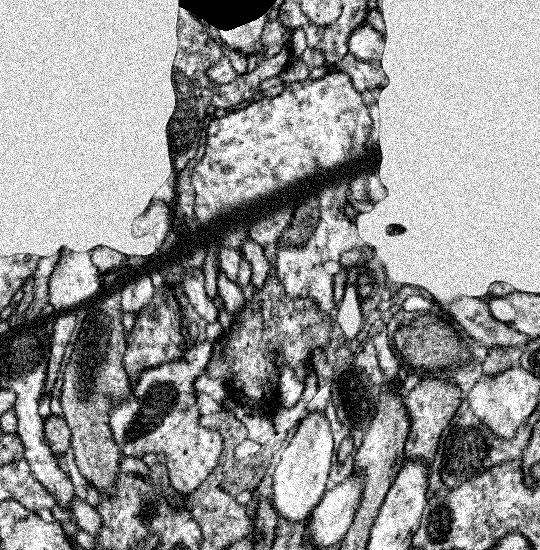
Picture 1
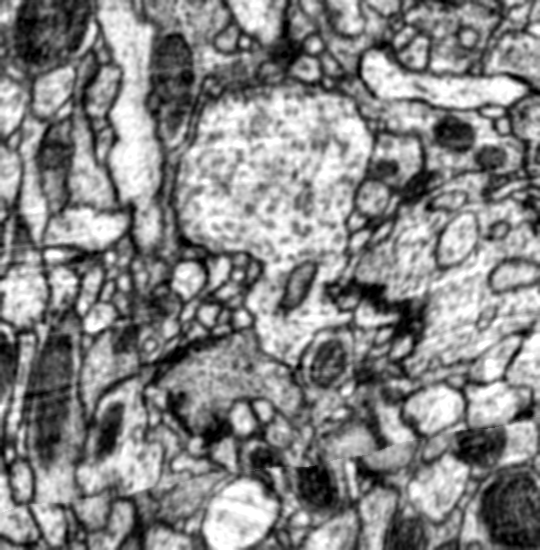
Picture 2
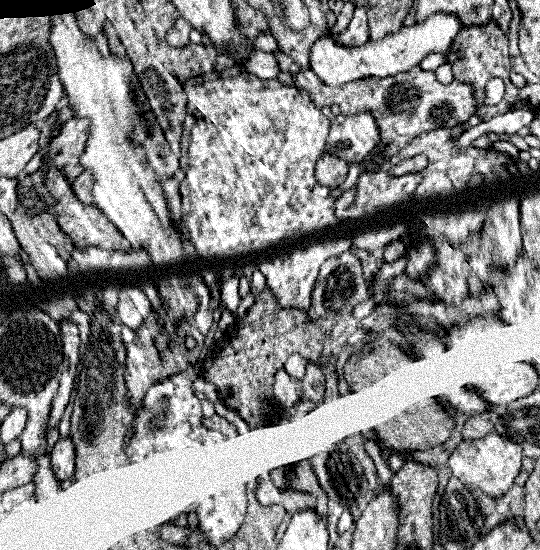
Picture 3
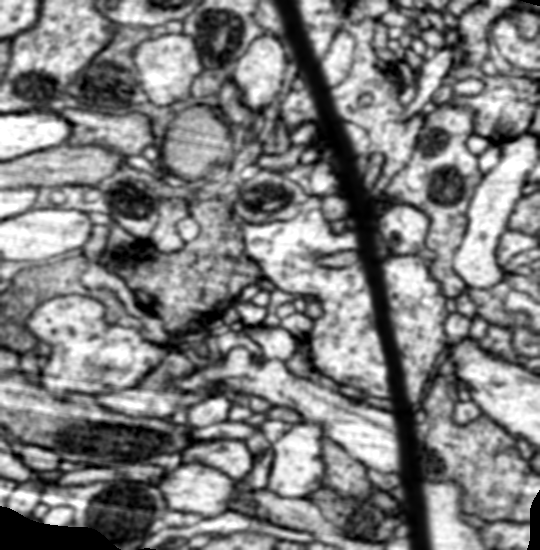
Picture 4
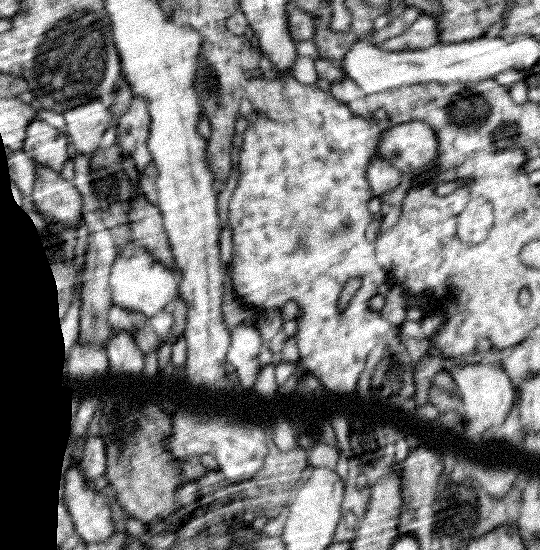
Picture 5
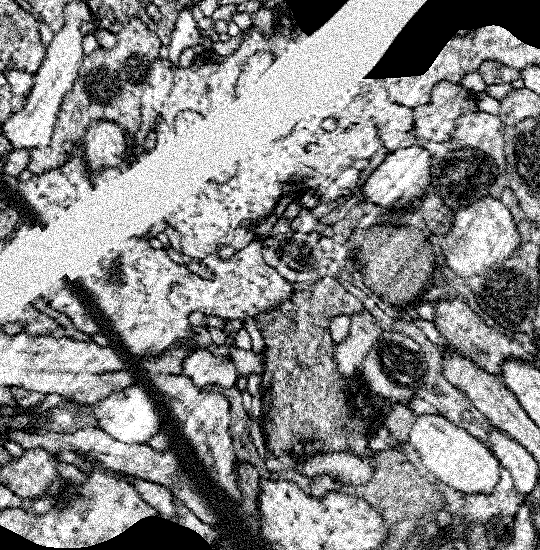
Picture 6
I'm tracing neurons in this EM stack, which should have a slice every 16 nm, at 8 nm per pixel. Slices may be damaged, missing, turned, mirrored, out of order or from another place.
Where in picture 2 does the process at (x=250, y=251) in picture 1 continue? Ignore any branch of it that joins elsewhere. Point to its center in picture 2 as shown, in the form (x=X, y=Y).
(x=243, y=319)

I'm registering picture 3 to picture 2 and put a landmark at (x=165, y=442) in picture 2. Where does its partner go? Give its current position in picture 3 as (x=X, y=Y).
(x=225, y=431)

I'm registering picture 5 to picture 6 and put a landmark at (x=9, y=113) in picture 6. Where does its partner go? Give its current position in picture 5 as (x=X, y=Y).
(x=373, y=43)

